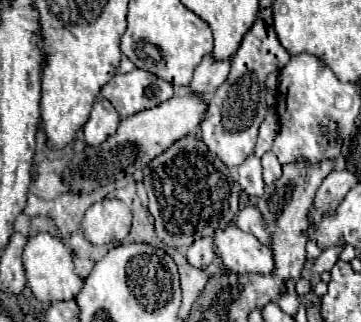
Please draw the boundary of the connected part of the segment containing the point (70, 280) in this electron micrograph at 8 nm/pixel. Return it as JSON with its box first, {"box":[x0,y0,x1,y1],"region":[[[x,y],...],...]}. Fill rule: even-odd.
{"box":[23,233,83,303],"region":[[[37,233],[35,237],[29,239],[23,253],[23,265],[27,273],[27,285],[31,287],[33,295],[39,301],[45,301],[45,303],[69,301],[69,299],[75,299],[83,287],[83,279],[75,273],[71,249],[51,233]]]}

